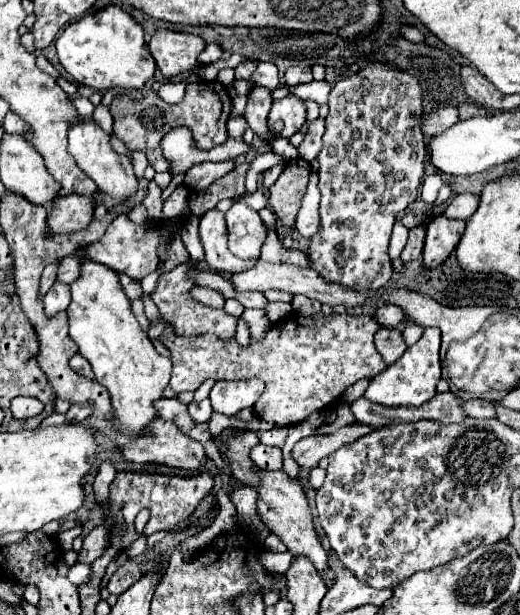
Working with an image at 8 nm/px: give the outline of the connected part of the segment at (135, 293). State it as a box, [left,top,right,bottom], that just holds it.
[119,275,143,299]

